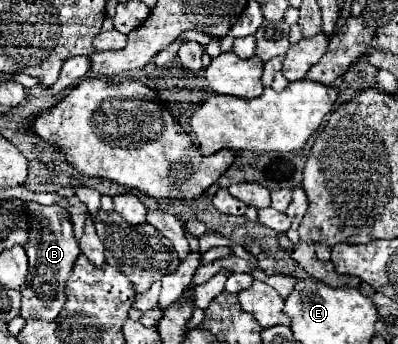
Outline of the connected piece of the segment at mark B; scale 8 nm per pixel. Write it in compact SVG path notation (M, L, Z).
M27 202L27 210L33 218L31 222L31 236L25 244L27 256L29 256L29 274L27 274L27 288L21 292L21 316L25 320L53 320L67 302L65 296L65 284L71 276L71 268L75 266L75 260L79 258L81 250L77 240L73 238L73 226L63 216L63 210L59 206L39 206L35 202Z

